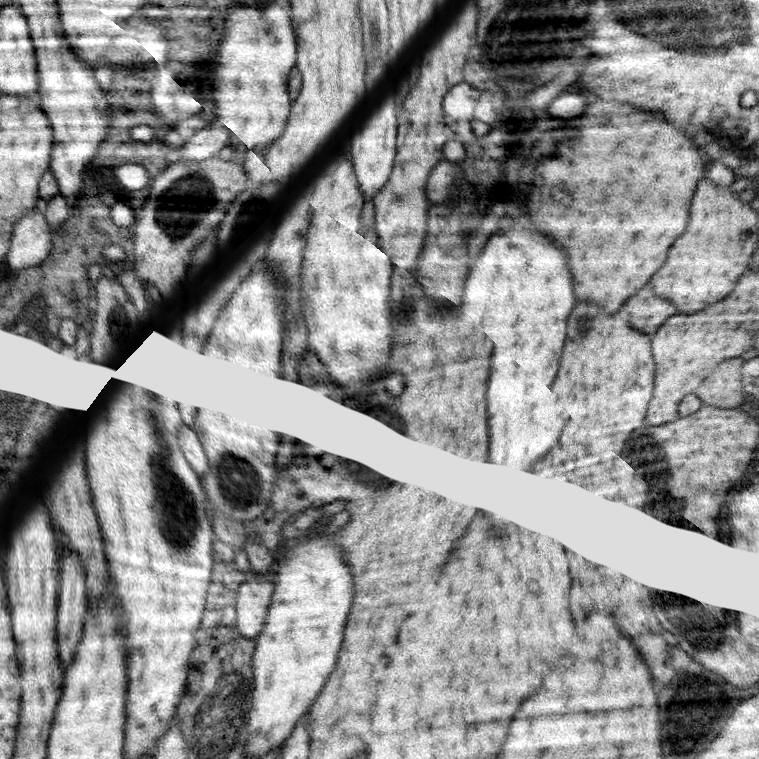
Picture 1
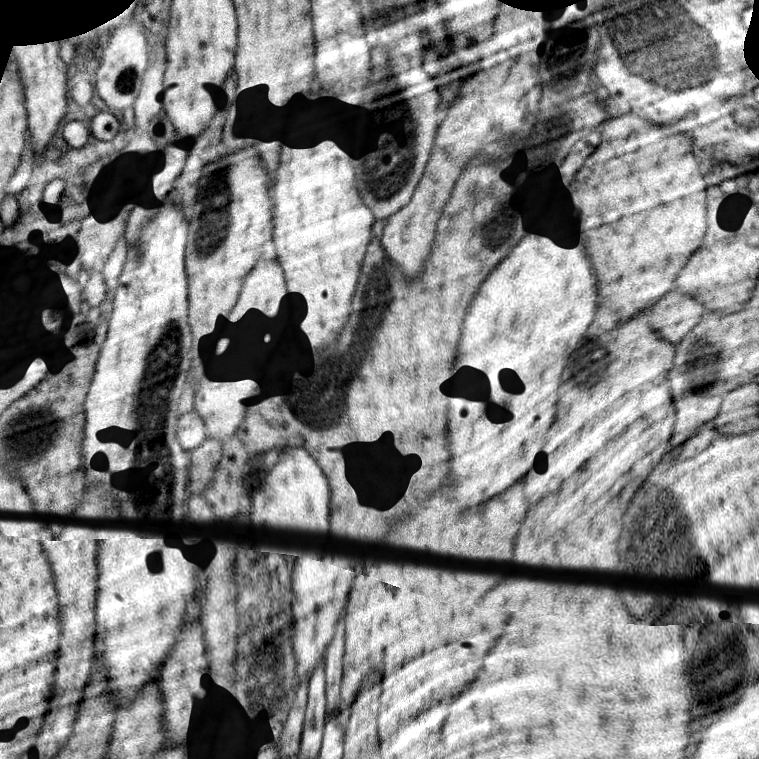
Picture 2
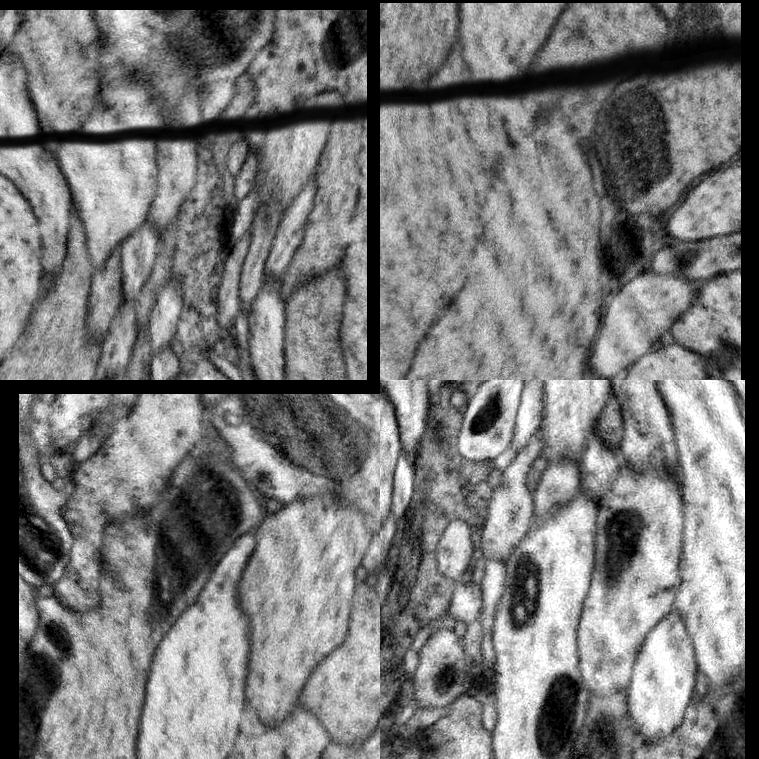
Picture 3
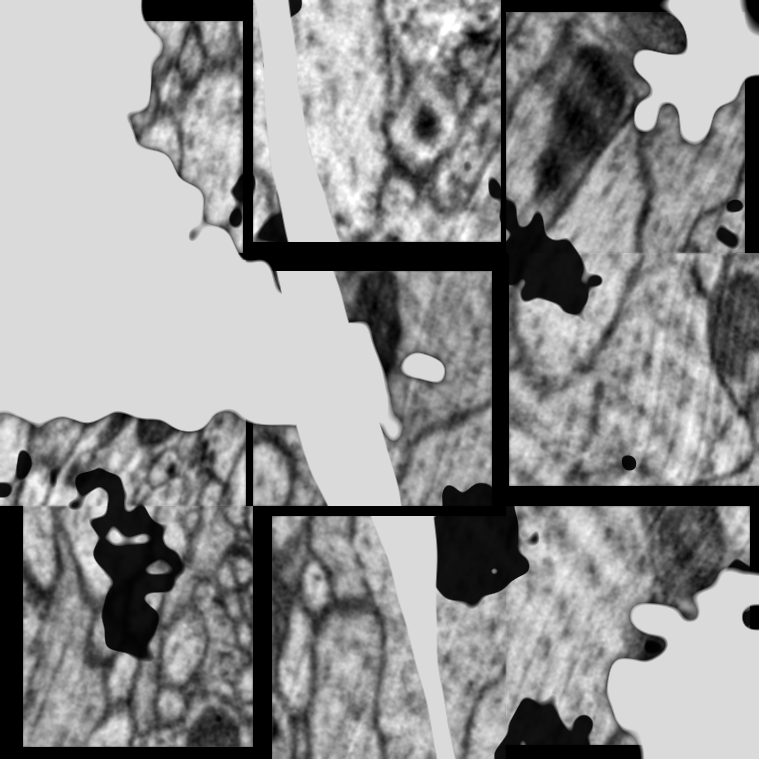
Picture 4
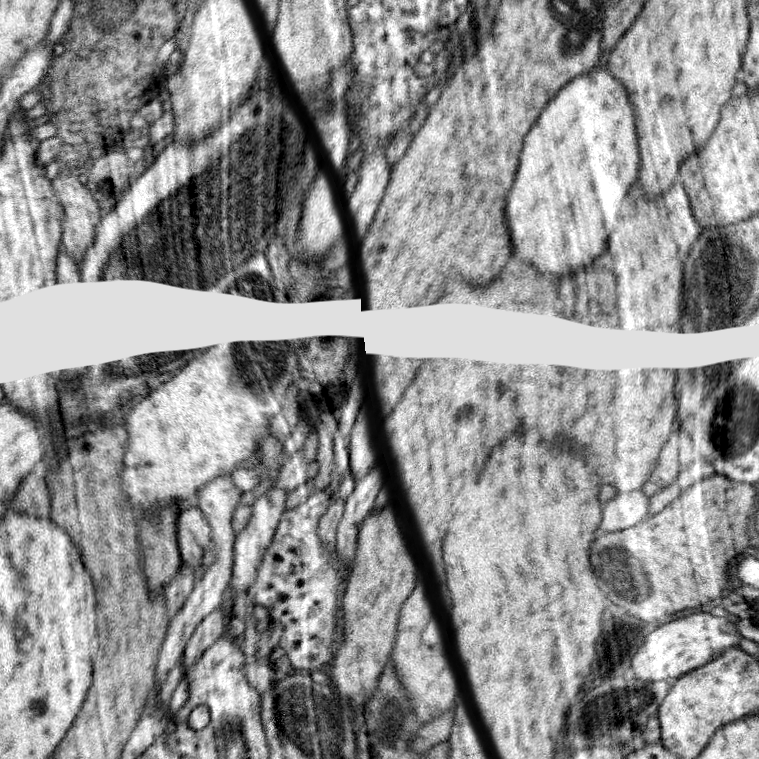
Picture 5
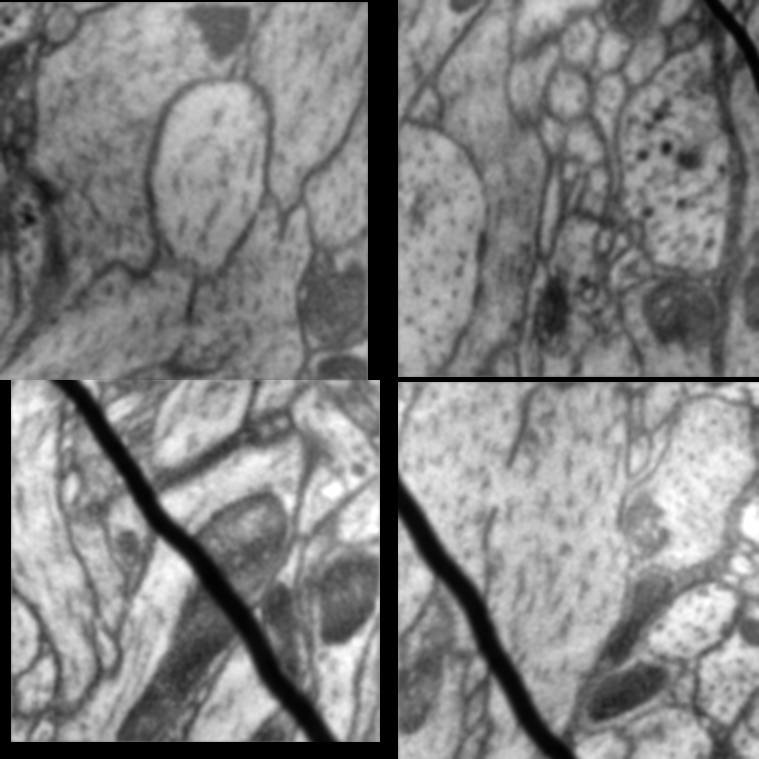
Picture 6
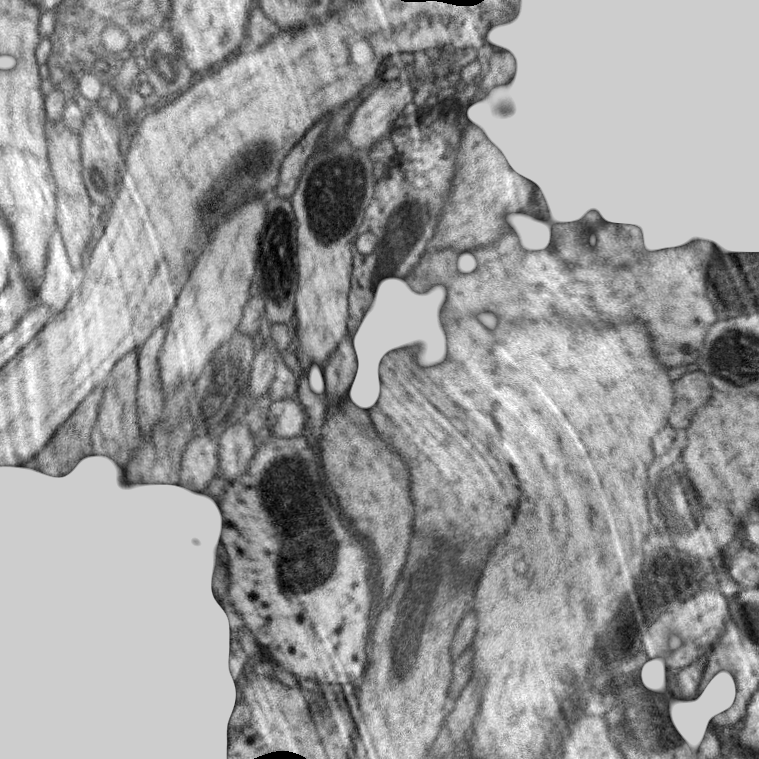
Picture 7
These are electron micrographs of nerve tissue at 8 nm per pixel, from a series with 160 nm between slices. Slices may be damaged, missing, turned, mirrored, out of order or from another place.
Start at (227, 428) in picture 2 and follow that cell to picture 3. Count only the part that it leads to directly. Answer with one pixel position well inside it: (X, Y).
(665, 673)

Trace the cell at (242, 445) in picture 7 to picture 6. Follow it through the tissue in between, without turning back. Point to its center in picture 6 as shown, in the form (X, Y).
(650, 51)

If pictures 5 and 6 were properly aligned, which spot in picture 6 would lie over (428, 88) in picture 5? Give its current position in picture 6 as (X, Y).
(21, 111)

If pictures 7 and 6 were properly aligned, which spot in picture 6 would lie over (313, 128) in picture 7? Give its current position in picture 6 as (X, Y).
(320, 496)

